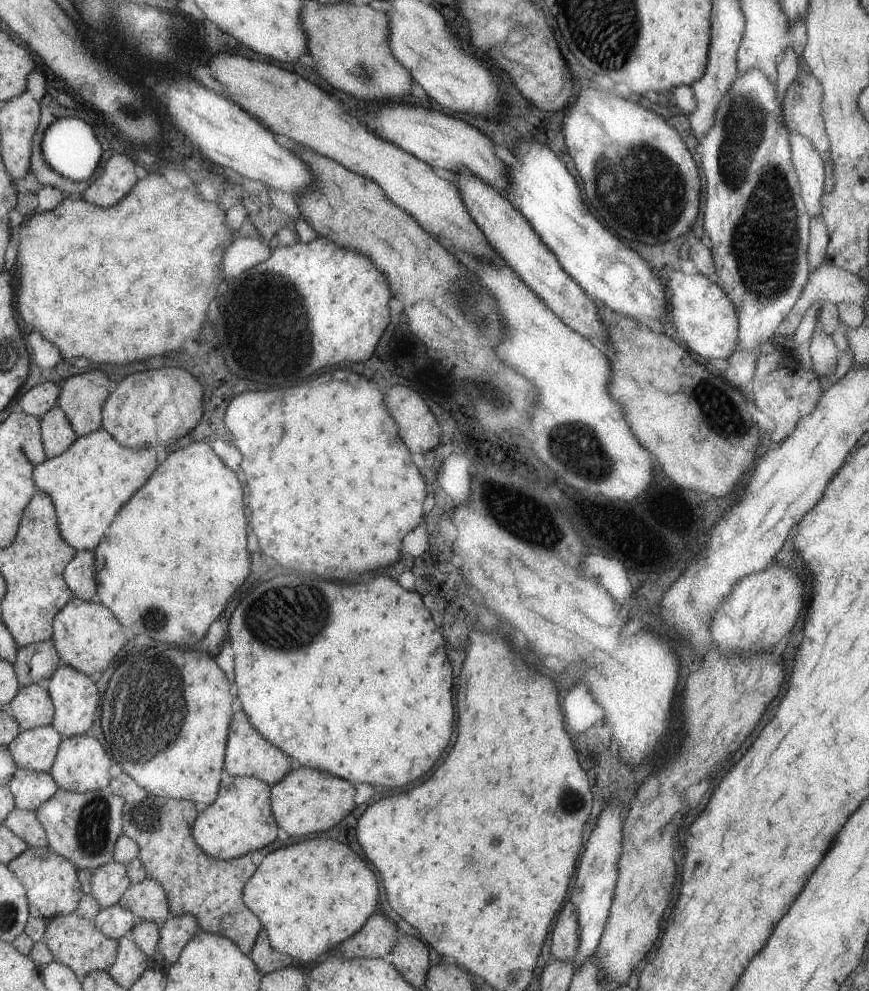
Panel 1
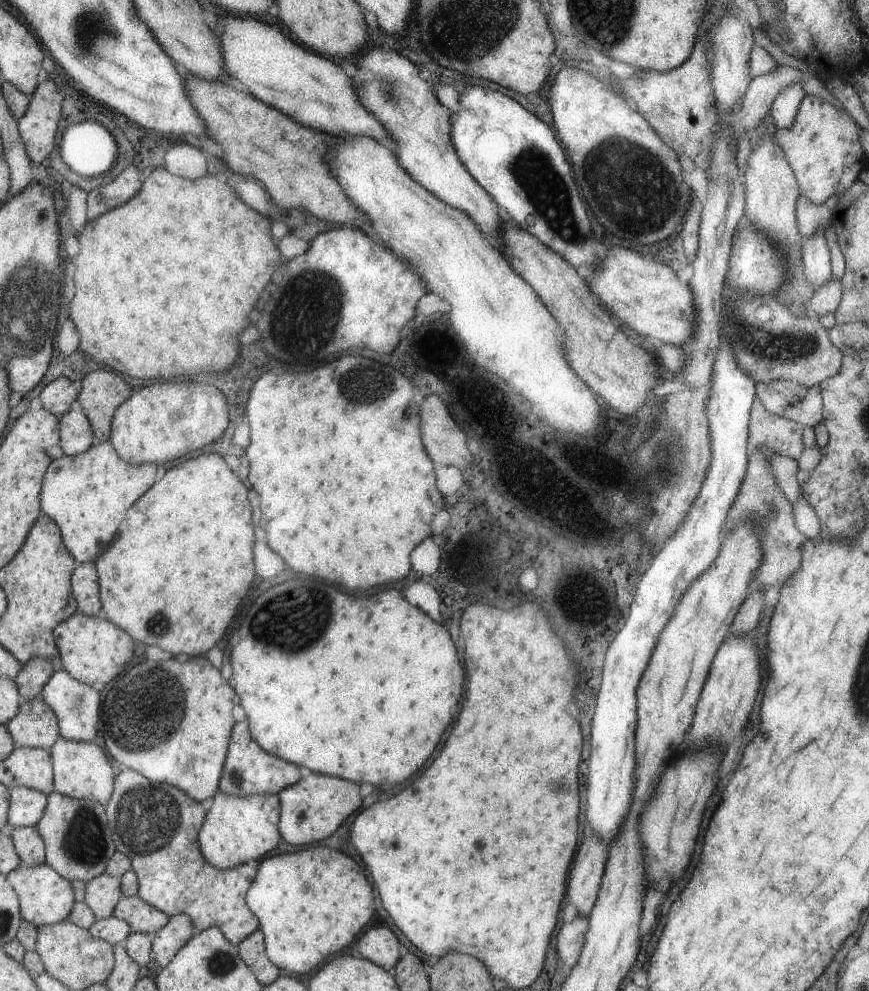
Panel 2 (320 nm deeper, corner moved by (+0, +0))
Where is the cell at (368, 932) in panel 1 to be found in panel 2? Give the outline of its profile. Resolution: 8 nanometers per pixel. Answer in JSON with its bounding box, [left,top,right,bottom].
[356,924,401,972]

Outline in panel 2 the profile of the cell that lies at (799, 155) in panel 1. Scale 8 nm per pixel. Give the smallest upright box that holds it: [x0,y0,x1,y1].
[768,81,805,129]

